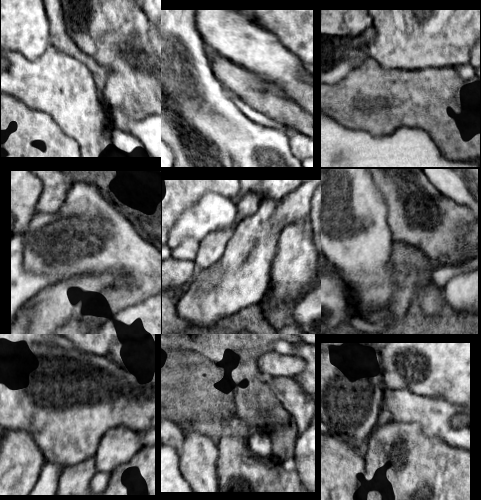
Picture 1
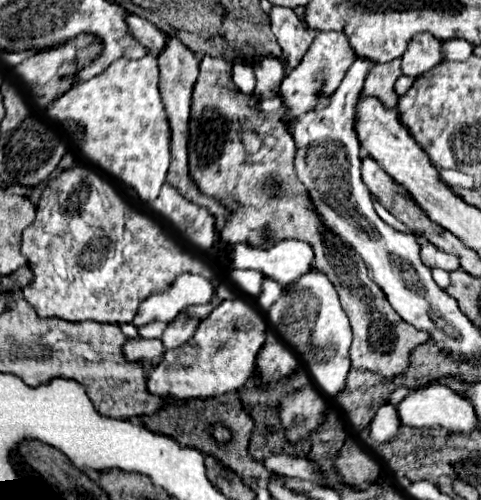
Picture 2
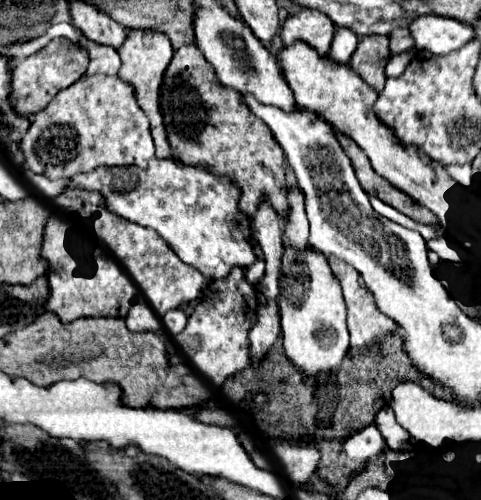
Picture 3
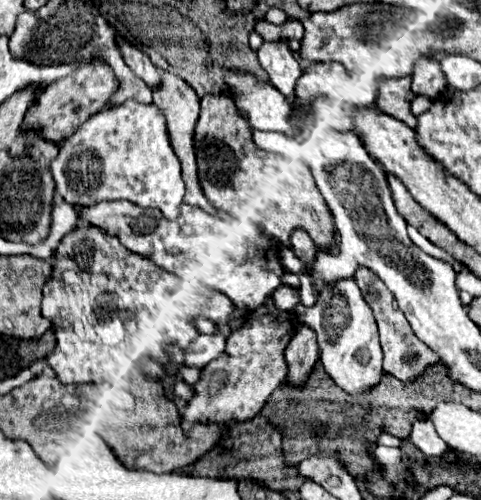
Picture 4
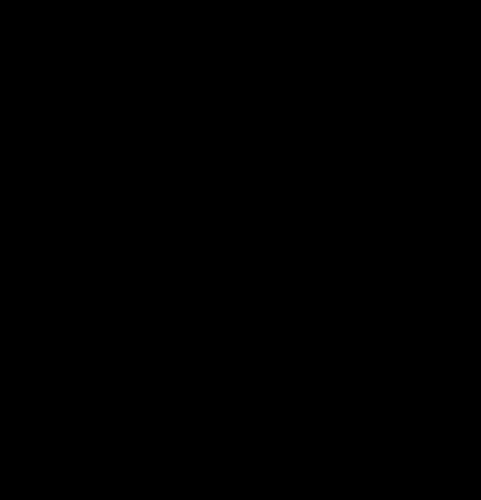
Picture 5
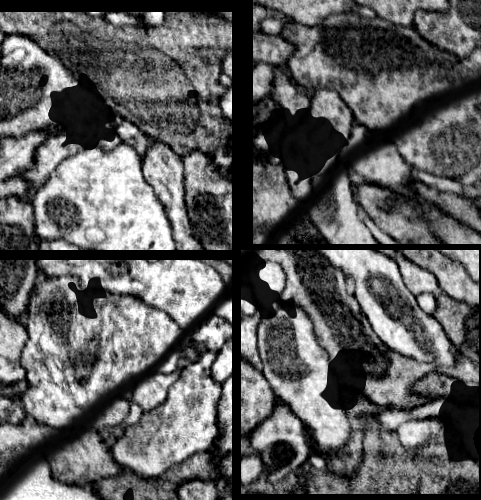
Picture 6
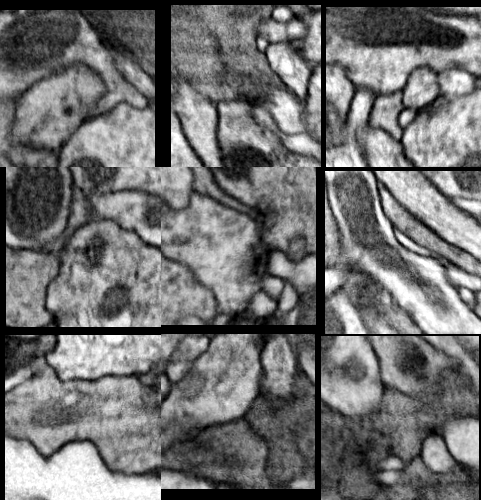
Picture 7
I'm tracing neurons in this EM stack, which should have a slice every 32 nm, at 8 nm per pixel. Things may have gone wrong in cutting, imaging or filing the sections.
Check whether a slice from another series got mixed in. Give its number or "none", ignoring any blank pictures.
none

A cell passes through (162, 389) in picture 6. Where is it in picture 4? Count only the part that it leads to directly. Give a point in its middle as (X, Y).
(190, 375)

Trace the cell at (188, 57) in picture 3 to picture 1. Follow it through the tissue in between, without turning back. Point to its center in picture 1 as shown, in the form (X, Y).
(112, 30)

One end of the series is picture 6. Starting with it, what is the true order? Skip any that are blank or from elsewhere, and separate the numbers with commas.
6, 1, 2, 7, 4, 3

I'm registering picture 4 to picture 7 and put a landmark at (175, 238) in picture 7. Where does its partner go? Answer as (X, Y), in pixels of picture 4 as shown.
(168, 250)

